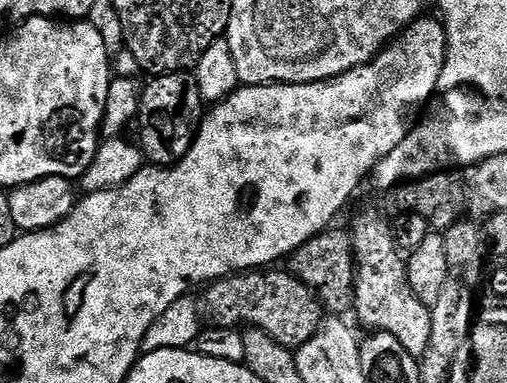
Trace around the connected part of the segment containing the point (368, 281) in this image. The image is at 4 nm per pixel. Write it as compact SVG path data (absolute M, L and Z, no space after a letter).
M361 211L353 219L351 238L357 260L357 279L353 283L353 311L370 332L386 331L391 337L399 337L399 345L407 353L420 357L431 338L429 308L411 293L411 281L407 281L406 260L393 239L390 220L377 211Z

